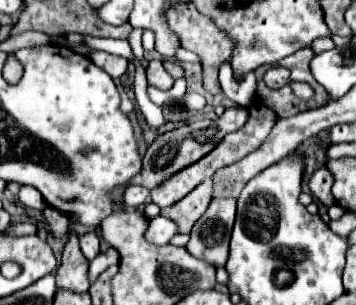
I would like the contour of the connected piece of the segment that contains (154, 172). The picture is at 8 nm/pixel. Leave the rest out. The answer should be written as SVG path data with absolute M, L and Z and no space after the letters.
M229 107L225 109L225 113L217 119L201 119L195 123L187 123L181 125L173 131L167 131L163 135L159 135L151 147L145 151L143 157L143 167L141 171L131 179L131 185L143 185L147 189L157 187L163 179L169 179L175 171L181 171L183 167L199 161L203 155L207 155L209 151L213 151L217 147L217 143L231 131L237 131L239 127L243 127L243 123L247 121L247 109L239 109L239 107Z

